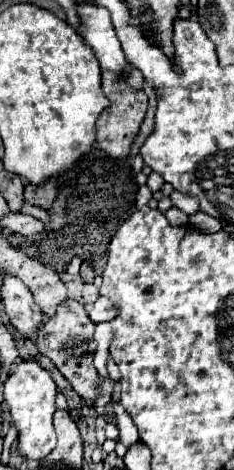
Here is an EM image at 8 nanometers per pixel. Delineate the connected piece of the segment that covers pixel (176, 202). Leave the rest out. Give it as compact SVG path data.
M173 191L173 193L171 193L171 201L173 201L173 207L181 209L181 211L187 213L187 215L195 215L195 213L199 213L199 201L193 199L193 197L187 195L187 193Z

